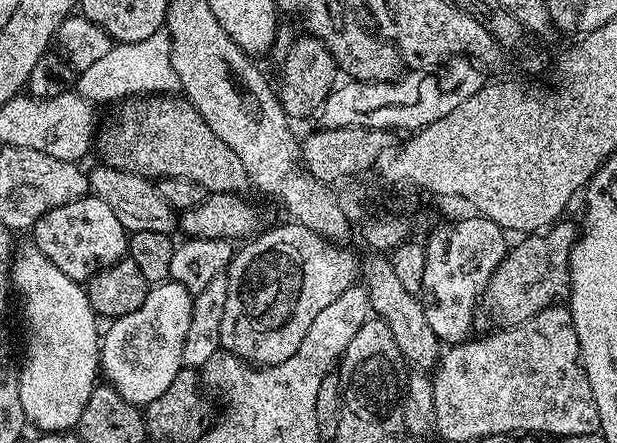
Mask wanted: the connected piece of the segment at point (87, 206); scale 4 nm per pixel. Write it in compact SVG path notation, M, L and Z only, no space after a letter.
M94 195L70 201L61 207L53 207L53 211L41 215L41 219L33 226L34 233L35 248L40 249L61 271L65 271L65 275L69 275L69 279L80 283L90 281L93 274L100 273L105 267L124 260L129 240L129 234L124 229L121 219L117 219L117 215L113 215L113 211L109 211L109 207L104 201Z

